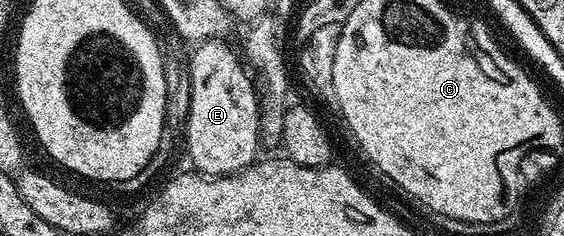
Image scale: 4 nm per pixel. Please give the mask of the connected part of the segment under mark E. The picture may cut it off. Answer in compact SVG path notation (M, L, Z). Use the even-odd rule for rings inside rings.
M208 39L206 41L200 41L200 42L198 42L198 44L196 44L194 46L194 48L192 48L195 50L193 50L191 53L191 61L188 60L186 62L187 76L190 77L190 79L191 79L191 102L189 103L189 115L187 116L187 127L185 130L185 138L187 137L187 153L189 156L191 156L192 163L195 164L192 166L194 166L194 168L196 170L198 170L198 172L200 172L208 177L228 177L231 173L239 173L239 172L241 172L242 169L247 169L247 168L249 168L249 166L254 165L257 158L260 156L259 145L261 146L261 134L259 131L259 102L261 100L261 97L260 97L260 94L257 92L257 85L256 85L256 82L253 80L253 77L252 77L253 82L251 82L251 77L249 74L247 74L246 67L243 66L241 62L239 62L238 55L235 54L234 51L231 50L230 47L226 45L227 43L228 42L226 40L223 40L223 39Z

